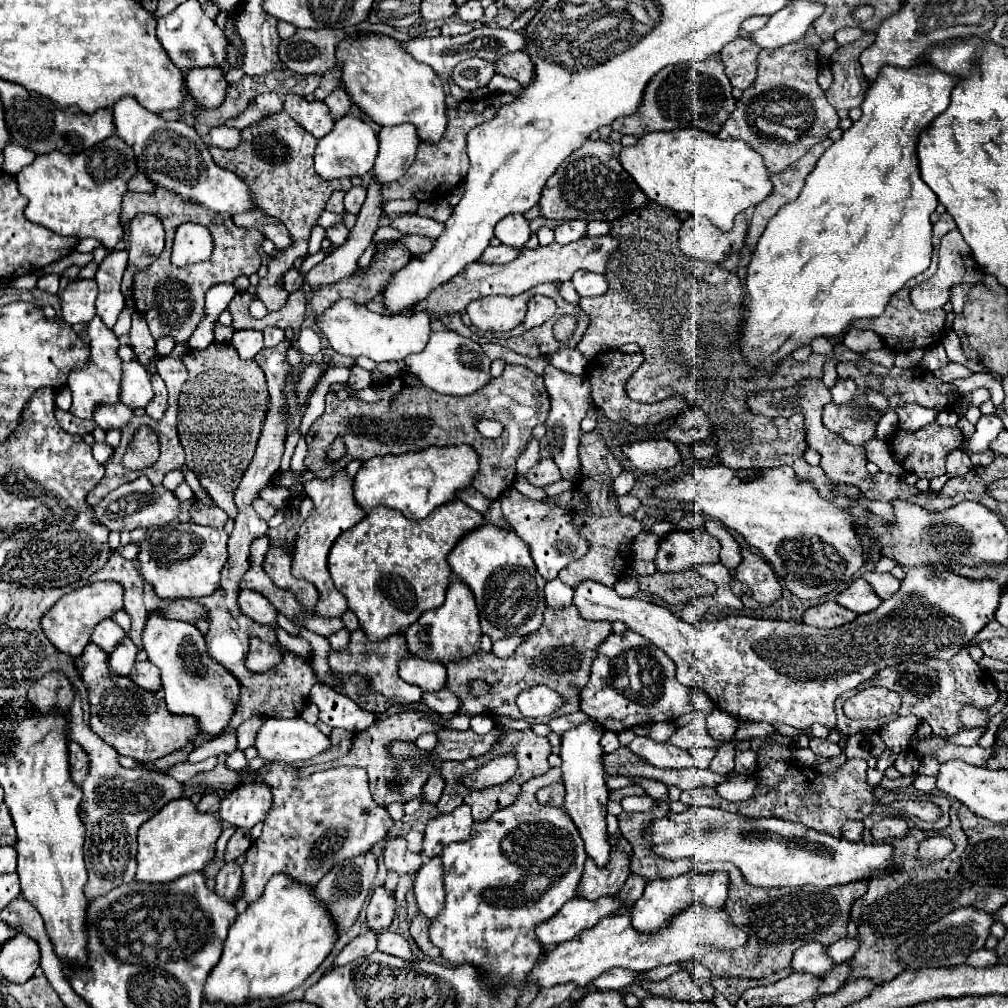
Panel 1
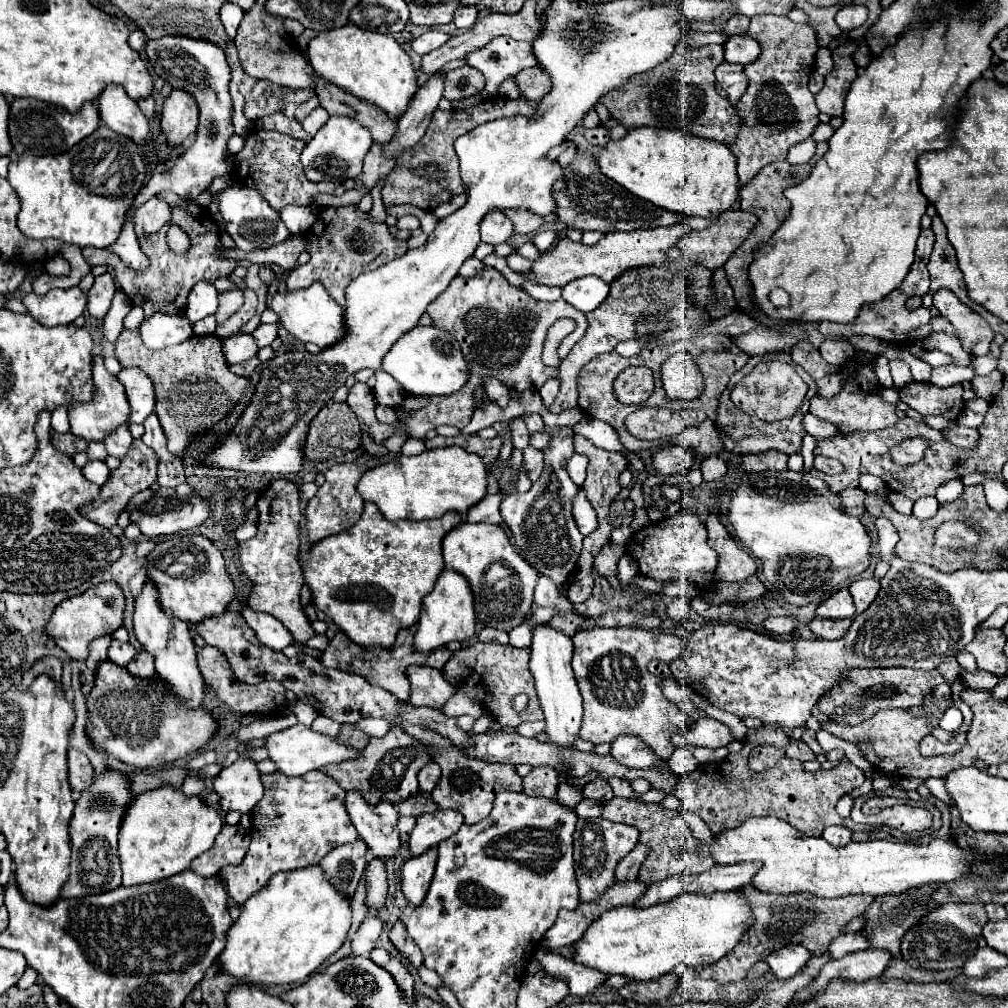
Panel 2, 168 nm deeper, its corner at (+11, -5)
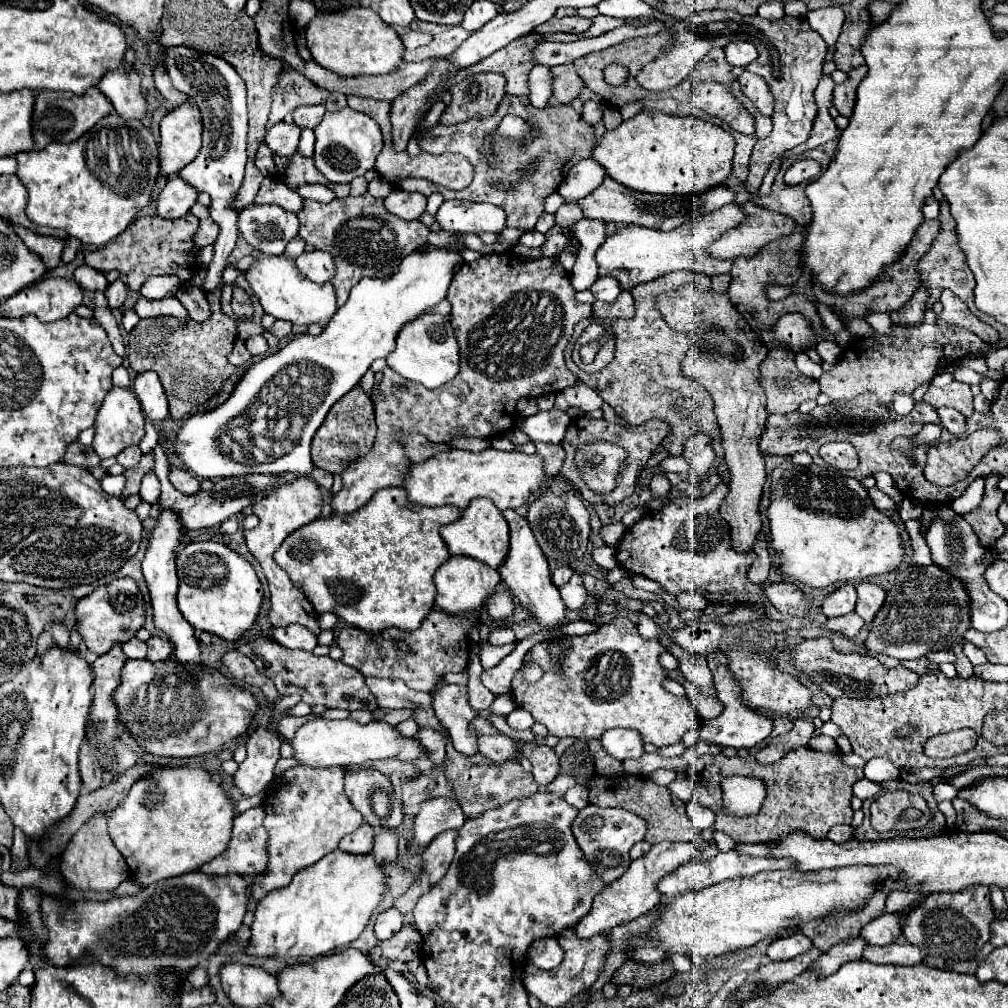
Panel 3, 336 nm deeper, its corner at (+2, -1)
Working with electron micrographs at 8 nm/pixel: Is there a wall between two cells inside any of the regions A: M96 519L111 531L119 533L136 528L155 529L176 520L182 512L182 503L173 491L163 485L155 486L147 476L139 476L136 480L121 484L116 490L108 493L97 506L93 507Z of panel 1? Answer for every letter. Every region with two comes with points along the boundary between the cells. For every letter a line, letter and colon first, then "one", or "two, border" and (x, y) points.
A: one

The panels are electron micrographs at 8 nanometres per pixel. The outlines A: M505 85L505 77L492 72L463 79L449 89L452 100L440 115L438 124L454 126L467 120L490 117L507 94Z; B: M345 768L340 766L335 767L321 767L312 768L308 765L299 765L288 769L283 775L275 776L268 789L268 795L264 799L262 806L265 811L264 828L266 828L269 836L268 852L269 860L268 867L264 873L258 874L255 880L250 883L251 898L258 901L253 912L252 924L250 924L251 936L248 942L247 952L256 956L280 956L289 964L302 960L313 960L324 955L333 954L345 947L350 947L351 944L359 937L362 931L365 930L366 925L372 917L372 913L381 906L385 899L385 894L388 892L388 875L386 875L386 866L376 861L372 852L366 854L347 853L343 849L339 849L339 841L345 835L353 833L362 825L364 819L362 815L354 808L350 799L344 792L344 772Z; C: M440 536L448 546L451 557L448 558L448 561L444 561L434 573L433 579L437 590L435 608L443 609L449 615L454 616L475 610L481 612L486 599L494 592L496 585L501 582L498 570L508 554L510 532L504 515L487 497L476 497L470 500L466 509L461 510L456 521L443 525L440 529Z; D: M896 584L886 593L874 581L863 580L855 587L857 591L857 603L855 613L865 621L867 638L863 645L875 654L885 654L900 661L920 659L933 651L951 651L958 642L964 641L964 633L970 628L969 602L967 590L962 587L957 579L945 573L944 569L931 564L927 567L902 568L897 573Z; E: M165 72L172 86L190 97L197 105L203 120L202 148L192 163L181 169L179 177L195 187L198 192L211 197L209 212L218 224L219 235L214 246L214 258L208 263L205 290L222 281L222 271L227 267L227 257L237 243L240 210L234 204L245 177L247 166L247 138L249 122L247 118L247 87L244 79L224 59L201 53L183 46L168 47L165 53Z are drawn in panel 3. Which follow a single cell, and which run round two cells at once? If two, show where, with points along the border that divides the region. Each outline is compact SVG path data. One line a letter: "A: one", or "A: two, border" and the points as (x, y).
A: one
B: two, border (337, 848), (334, 848), (313, 864), (302, 868), (286, 885), (267, 892), (258, 901)
C: two, border (451, 555), (454, 553), (466, 554), (477, 560), (482, 560), (497, 570)
D: two, border (887, 593), (875, 617), (866, 625)
E: one

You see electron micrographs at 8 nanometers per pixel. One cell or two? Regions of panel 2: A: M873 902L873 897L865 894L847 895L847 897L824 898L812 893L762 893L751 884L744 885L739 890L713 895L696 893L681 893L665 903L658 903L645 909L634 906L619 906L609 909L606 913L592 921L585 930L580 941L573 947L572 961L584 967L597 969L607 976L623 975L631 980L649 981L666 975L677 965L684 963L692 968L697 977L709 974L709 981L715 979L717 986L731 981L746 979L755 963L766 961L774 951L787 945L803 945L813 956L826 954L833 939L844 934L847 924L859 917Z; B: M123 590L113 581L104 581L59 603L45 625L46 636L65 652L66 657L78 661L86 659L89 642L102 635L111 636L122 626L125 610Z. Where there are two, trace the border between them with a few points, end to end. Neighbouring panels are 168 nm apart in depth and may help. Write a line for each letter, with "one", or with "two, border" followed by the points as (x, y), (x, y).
A: two, border (738, 890), (748, 904), (751, 924), (729, 953), (715, 962), (698, 965), (693, 969)
B: one

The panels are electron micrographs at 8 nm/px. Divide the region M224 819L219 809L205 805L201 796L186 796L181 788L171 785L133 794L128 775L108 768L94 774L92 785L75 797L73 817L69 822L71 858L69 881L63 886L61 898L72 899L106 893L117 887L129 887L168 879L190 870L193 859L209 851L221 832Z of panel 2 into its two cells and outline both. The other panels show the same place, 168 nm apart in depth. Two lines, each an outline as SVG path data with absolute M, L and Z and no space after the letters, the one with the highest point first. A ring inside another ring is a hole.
M108 768L94 774L92 785L75 797L73 817L69 822L71 858L69 881L63 886L61 898L72 899L112 891L122 885L118 836L127 809L135 800L128 775Z
M165 785L136 794L118 836L123 886L152 883L190 870L193 859L213 847L223 824L219 809L205 805L201 796L184 795L181 788Z

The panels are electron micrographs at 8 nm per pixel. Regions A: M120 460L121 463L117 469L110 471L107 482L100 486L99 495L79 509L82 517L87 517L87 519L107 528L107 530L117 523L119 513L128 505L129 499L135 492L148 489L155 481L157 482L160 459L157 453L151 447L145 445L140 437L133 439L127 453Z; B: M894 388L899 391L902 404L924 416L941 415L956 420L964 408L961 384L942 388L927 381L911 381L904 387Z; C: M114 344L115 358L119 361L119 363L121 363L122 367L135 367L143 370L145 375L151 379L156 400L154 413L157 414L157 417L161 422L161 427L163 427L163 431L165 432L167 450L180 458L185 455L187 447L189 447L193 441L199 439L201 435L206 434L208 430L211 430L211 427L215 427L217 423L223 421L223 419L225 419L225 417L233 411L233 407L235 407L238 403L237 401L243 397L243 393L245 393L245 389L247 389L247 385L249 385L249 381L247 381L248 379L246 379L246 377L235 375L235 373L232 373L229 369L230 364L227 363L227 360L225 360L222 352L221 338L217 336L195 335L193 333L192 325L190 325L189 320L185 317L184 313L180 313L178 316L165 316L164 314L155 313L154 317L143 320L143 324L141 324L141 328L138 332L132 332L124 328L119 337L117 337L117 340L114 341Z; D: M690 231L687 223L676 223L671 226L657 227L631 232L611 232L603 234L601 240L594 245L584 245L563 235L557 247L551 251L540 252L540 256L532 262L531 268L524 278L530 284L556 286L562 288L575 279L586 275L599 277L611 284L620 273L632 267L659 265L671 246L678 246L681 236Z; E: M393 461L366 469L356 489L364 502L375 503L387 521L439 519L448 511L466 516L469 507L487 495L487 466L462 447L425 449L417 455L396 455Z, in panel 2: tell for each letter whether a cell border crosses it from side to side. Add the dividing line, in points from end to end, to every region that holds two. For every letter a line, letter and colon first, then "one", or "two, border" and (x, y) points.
A: one
B: one
C: two, border (138, 332), (142, 342), (153, 350), (159, 350), (176, 344), (194, 334)
D: one
E: one

